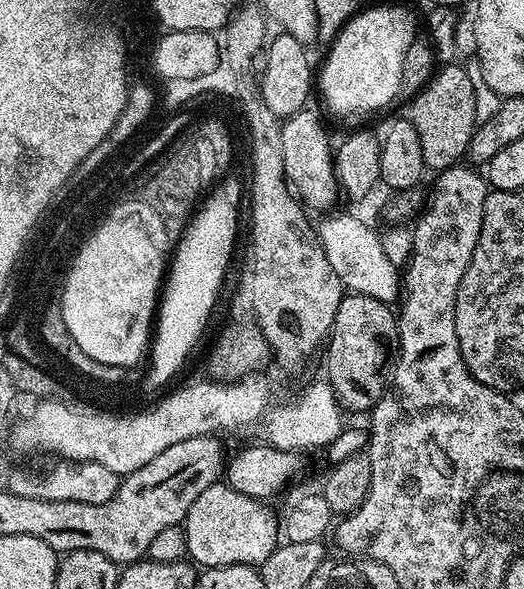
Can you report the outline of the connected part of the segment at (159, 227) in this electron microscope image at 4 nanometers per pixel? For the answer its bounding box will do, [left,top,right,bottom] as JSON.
[61,215,170,369]

